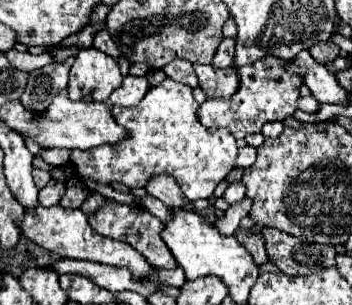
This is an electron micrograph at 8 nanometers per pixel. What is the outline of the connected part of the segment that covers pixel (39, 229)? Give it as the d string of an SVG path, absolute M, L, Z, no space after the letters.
M39 205L37 207L37 217L29 217L29 213L25 213L21 229L23 229L25 237L29 237L31 241L35 241L37 245L41 245L43 249L47 249L51 253L57 253L59 257L85 259L85 261L105 263L105 265L111 265L111 267L125 267L133 273L133 277L137 281L145 281L153 273L153 267L131 245L115 241L115 239L101 237L97 231L93 231L93 227L87 221L87 215L81 209L65 209L61 205L45 209L45 207Z

